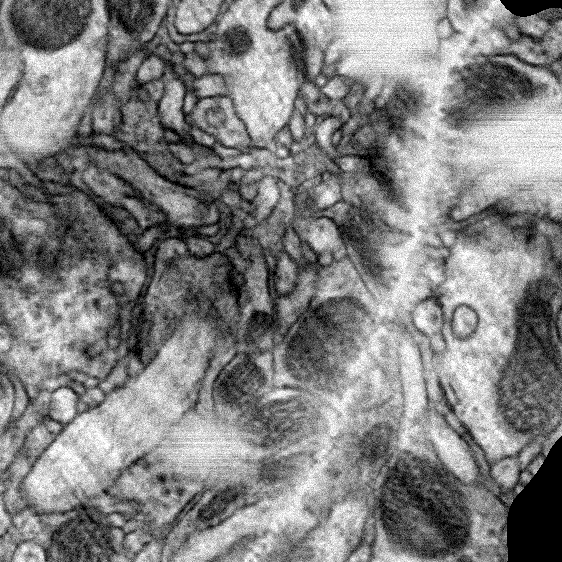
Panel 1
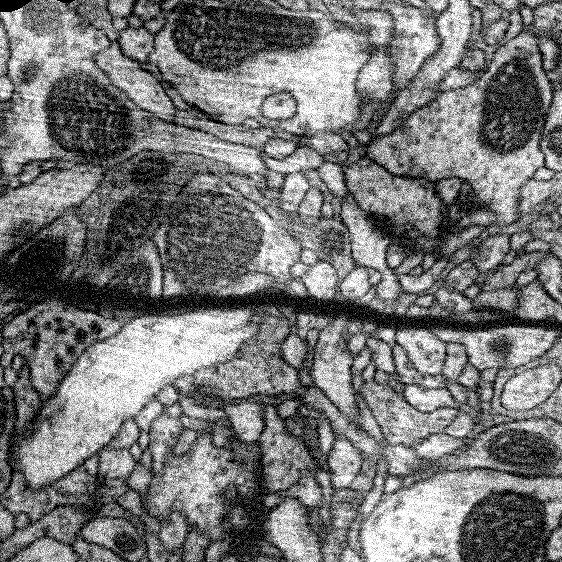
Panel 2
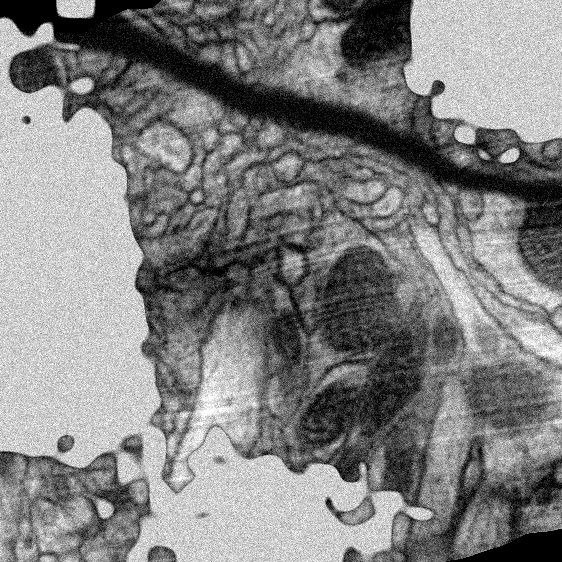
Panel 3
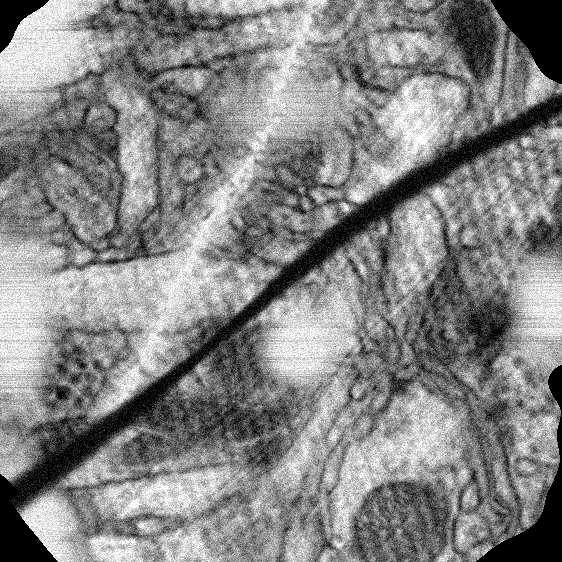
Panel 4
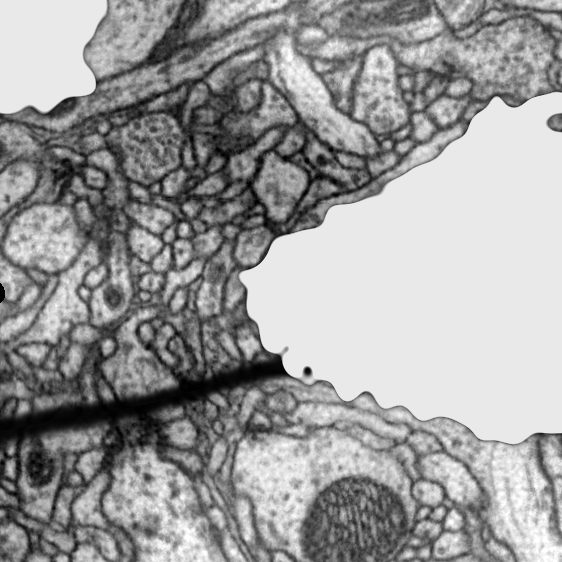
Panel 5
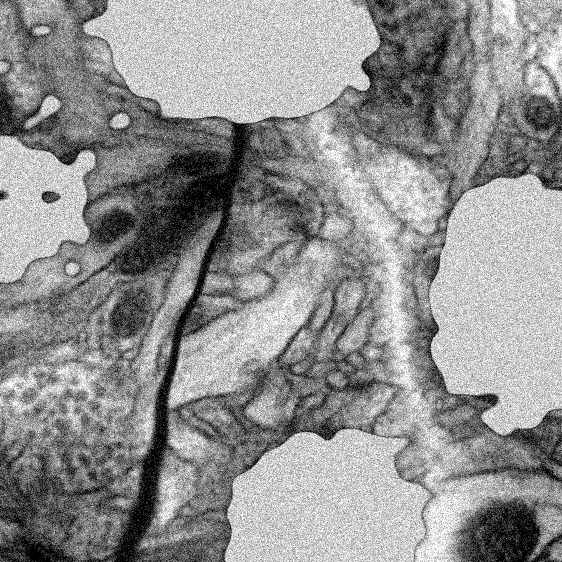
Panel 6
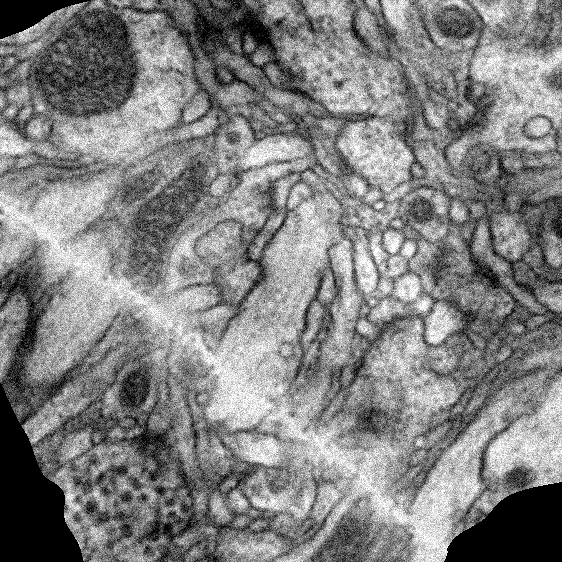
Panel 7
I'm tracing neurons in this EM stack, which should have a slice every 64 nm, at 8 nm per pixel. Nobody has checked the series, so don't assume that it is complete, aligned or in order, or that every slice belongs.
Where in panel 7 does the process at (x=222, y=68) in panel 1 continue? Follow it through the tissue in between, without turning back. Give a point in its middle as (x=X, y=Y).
(x=510, y=235)

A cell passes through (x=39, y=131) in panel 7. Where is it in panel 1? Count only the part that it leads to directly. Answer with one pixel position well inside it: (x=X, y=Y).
(x=506, y=472)

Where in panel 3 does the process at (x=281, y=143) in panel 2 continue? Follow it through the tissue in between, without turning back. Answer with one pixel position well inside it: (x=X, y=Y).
(x=429, y=212)

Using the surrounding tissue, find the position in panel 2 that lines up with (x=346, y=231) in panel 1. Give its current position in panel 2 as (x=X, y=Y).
(x=326, y=254)

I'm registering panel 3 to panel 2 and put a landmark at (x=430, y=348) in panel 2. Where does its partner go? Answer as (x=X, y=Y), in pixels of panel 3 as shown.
(x=162, y=138)

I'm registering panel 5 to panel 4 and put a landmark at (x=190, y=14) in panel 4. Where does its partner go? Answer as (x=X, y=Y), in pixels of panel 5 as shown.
(x=176, y=30)

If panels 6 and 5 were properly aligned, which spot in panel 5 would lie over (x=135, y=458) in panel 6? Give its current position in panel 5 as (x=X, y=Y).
(x=452, y=132)

